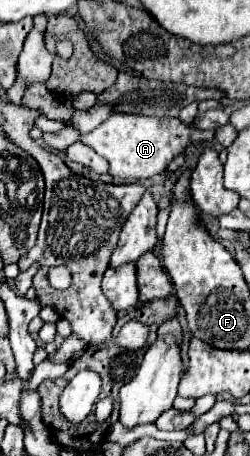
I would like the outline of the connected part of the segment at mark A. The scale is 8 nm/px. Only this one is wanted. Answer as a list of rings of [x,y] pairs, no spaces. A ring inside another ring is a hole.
[[[113,114],[99,128],[95,128],[93,132],[89,132],[87,136],[81,136],[81,142],[87,144],[87,146],[91,146],[99,156],[107,158],[107,162],[109,162],[109,174],[111,176],[125,178],[125,180],[143,180],[143,178],[151,178],[155,174],[161,174],[161,170],[165,170],[165,166],[181,150],[185,150],[191,142],[195,142],[195,140],[213,140],[213,138],[215,138],[213,132],[201,132],[201,134],[197,134],[197,130],[193,126],[183,124],[179,118],[151,118],[151,116],[141,116],[141,114]]]

